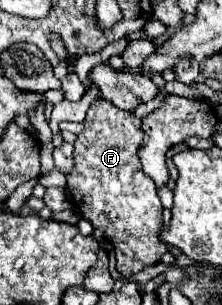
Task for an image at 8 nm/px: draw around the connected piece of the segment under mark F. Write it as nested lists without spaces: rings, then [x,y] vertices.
[[[96,98],[86,112],[84,126],[84,132],[78,134],[74,142],[74,168],[66,176],[66,186],[76,212],[114,246],[116,270],[130,278],[142,268],[160,262],[162,254],[168,250],[158,238],[164,224],[156,184],[142,172],[136,156],[142,144],[140,120],[126,110],[118,110],[112,102]]]

